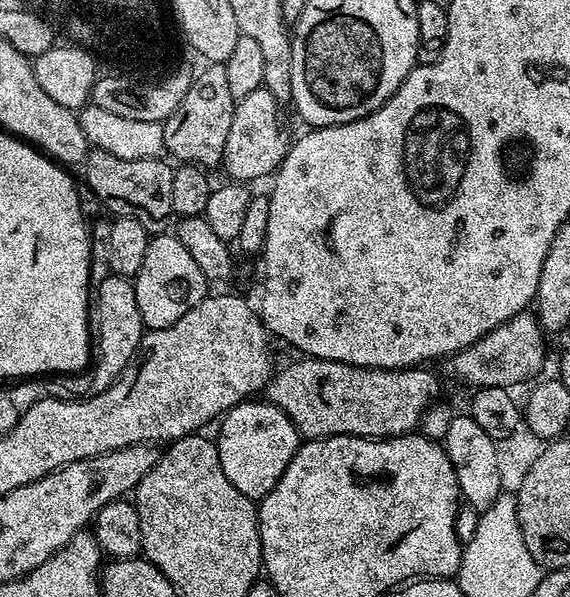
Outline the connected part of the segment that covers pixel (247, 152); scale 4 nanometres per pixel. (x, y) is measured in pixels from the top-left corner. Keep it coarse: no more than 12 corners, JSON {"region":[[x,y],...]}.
{"region":[[265,87],[233,105],[221,164],[230,181],[285,161],[279,101]]}

